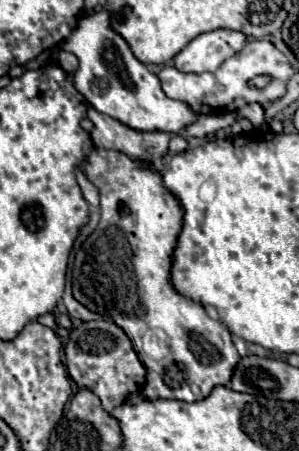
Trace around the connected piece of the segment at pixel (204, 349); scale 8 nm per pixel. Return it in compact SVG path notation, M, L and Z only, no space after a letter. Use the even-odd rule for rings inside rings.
M92 146L90 154L84 160L84 172L88 180L100 190L100 208L102 218L98 230L94 230L74 260L72 270L72 294L78 302L82 302L88 310L110 316L132 340L134 350L140 362L146 366L146 384L144 398L176 398L184 402L198 402L210 394L210 390L218 384L226 386L228 378L240 354L236 352L228 328L206 314L204 306L178 294L170 282L172 254L178 242L178 234L182 230L184 210L180 200L162 186L162 174L154 166L146 166L140 160L132 160L120 150L106 150L100 146ZM160 328L168 334L170 350L162 360L152 360L142 352L142 338L148 330Z

